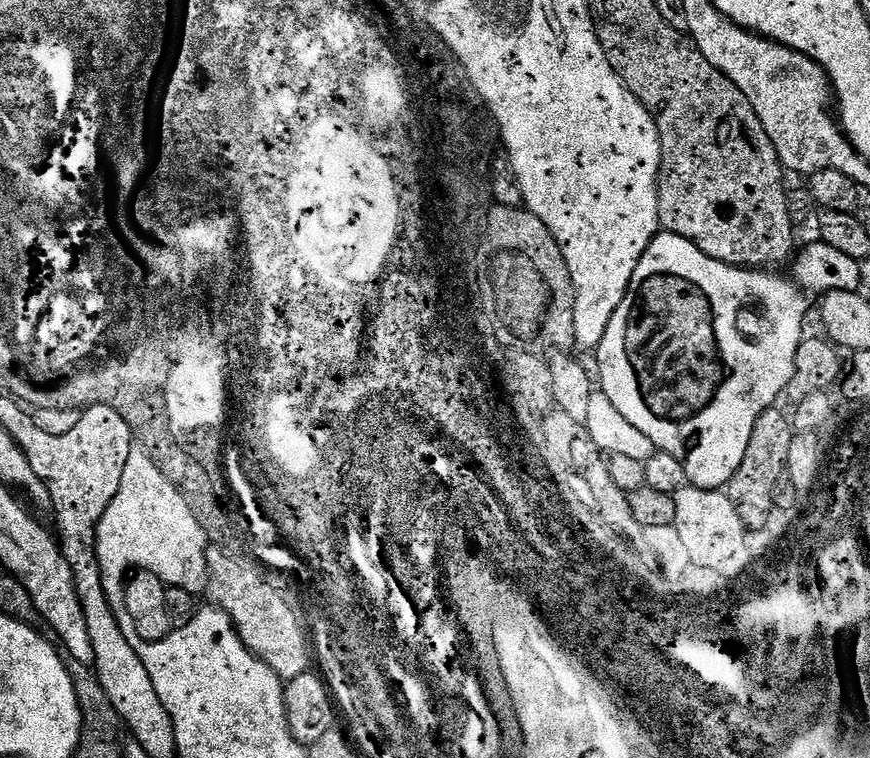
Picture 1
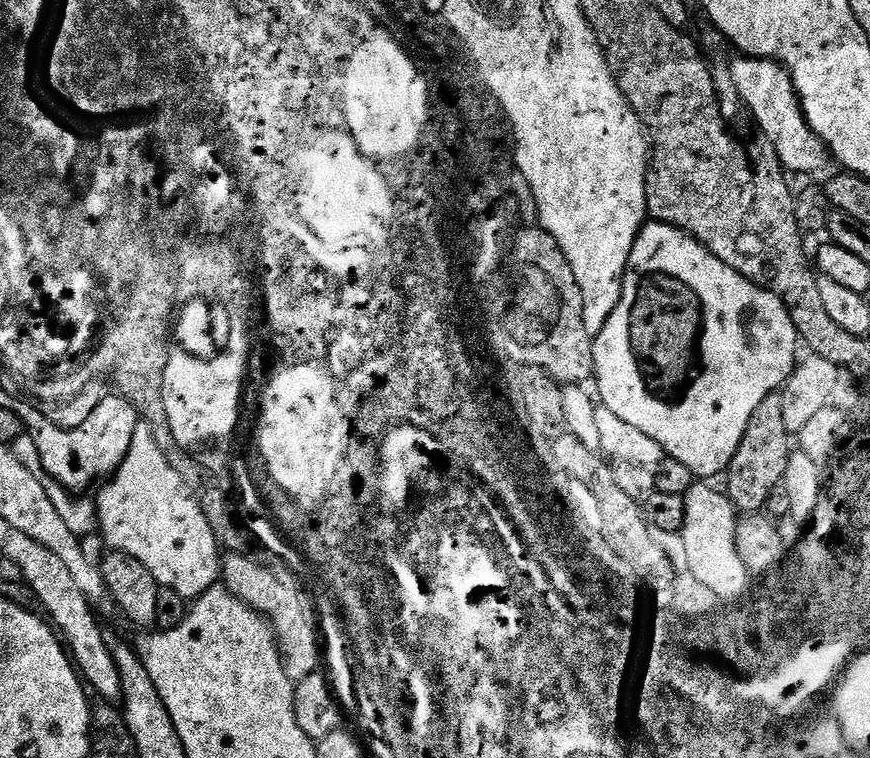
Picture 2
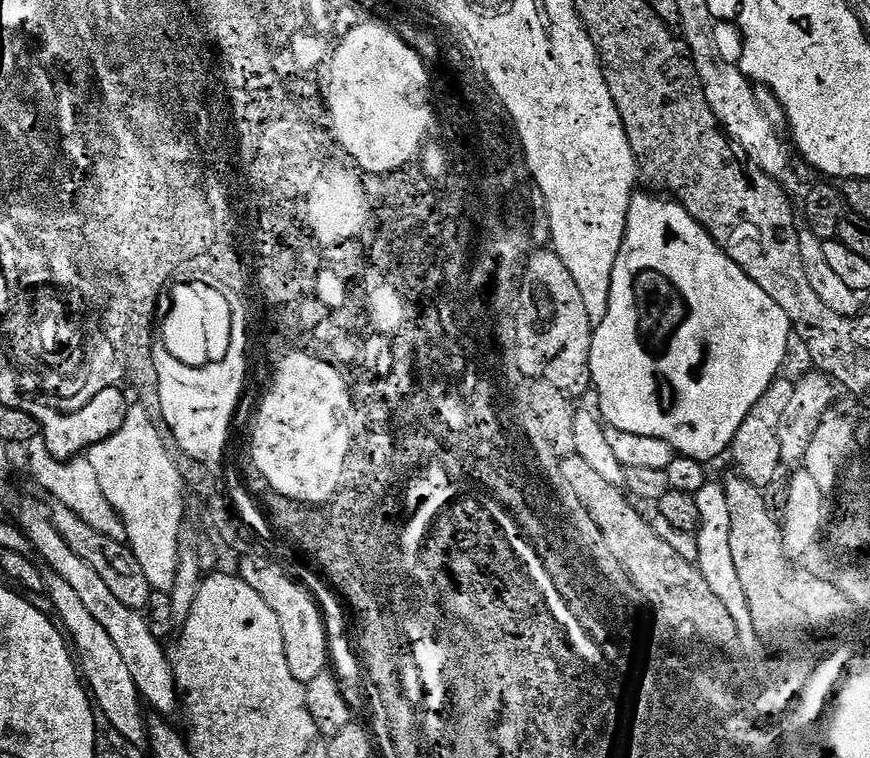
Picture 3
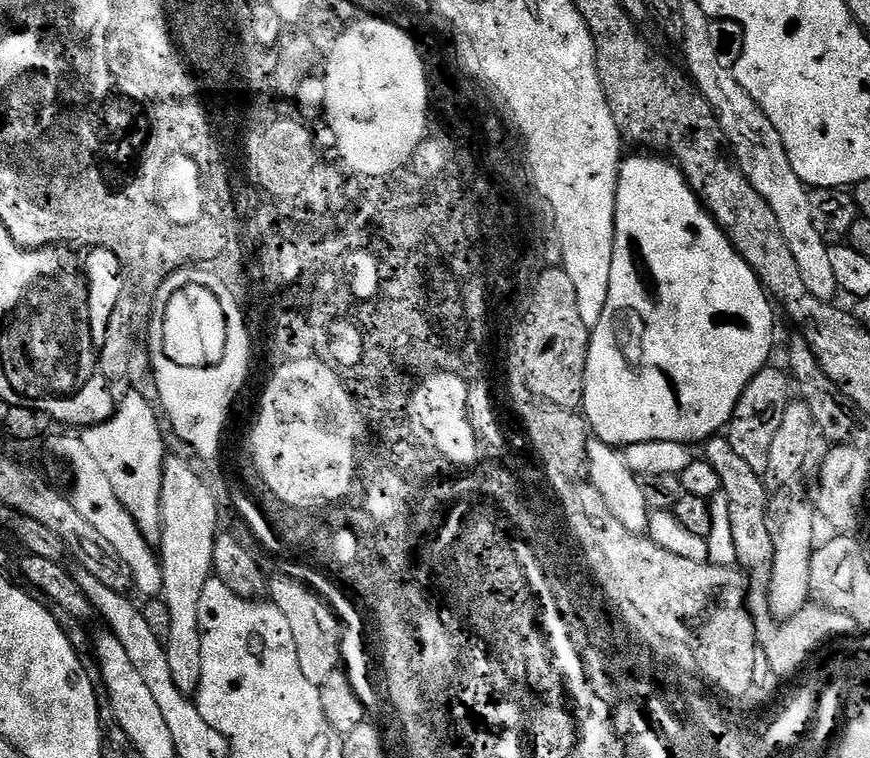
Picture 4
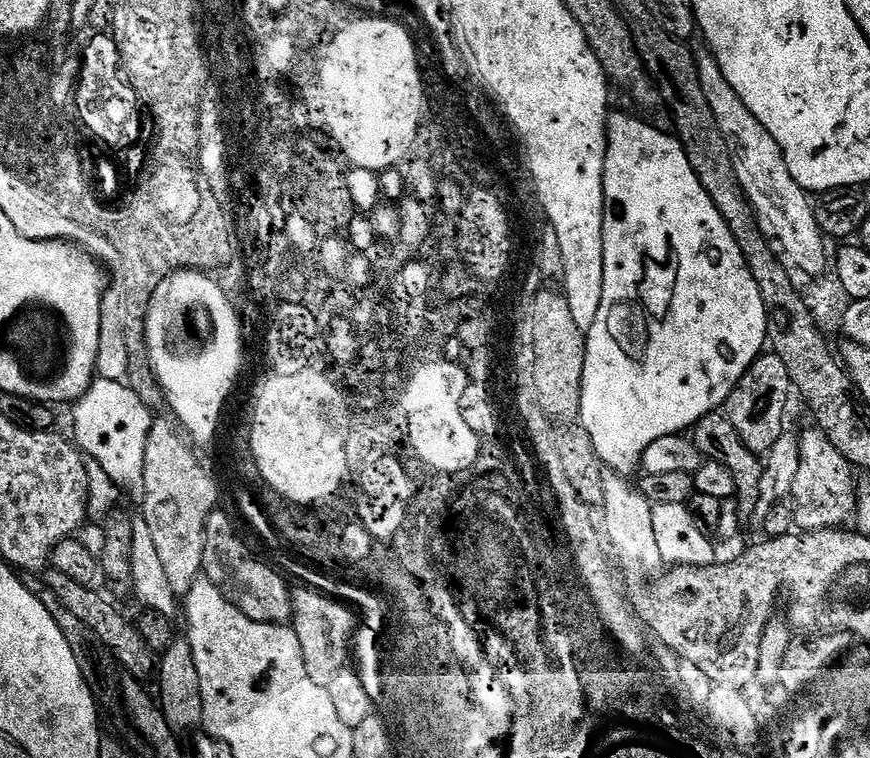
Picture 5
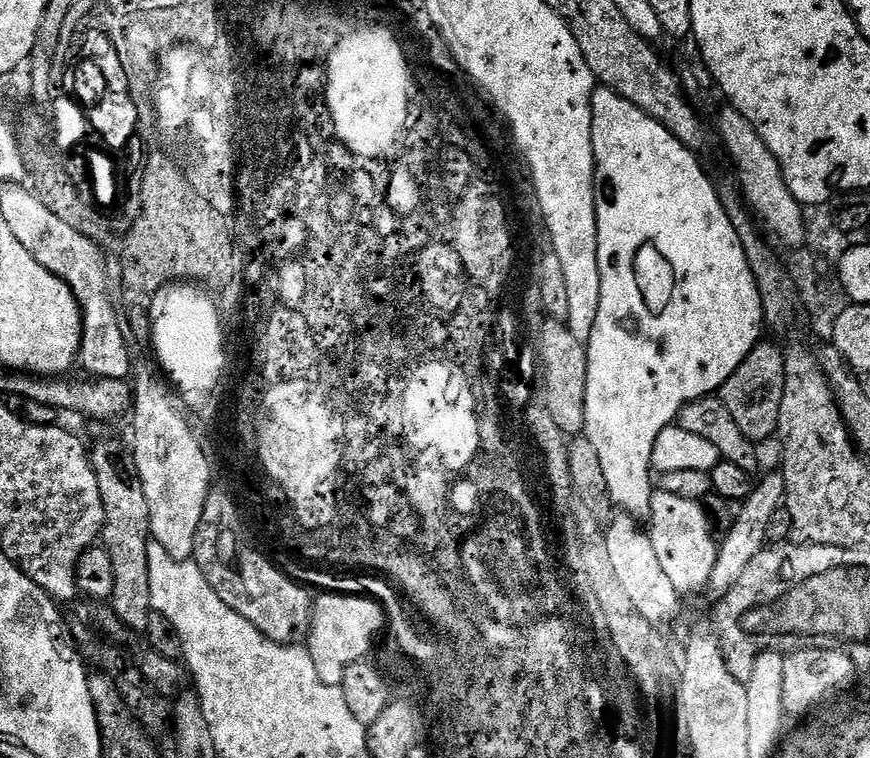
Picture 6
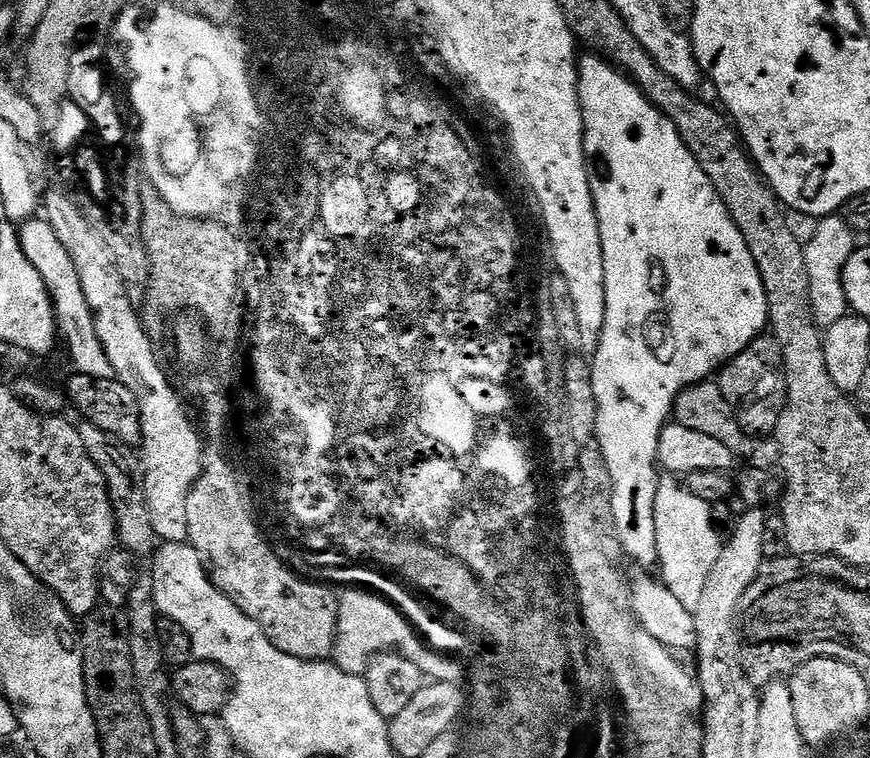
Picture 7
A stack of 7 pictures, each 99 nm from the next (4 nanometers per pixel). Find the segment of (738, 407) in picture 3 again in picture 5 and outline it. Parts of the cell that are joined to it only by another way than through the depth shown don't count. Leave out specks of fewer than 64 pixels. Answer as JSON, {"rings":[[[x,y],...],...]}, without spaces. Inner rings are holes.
{"rings":[[[613,111],[608,118],[608,149],[604,155],[604,225],[602,226],[602,246],[604,247],[604,271],[605,276],[602,278],[602,306],[598,306],[598,318],[594,318],[594,326],[590,326],[590,330],[586,334],[586,362],[584,363],[584,373],[582,374],[582,402],[580,403],[580,415],[578,417],[579,427],[583,428],[590,438],[596,456],[600,460],[601,465],[605,469],[611,470],[617,476],[625,478],[631,477],[631,472],[635,468],[639,469],[642,464],[642,457],[646,446],[650,446],[650,442],[658,442],[658,438],[666,438],[667,436],[675,436],[677,434],[687,433],[696,427],[700,419],[706,418],[712,412],[723,409],[728,403],[730,394],[738,386],[738,382],[742,378],[742,374],[746,374],[746,370],[751,366],[758,357],[765,351],[766,341],[768,339],[768,311],[764,309],[762,302],[762,294],[758,290],[758,282],[754,282],[754,274],[750,274],[746,258],[742,254],[742,250],[738,246],[738,242],[734,242],[734,234],[730,234],[730,226],[726,226],[724,216],[718,214],[718,210],[714,206],[714,202],[710,198],[710,194],[702,186],[702,182],[698,178],[698,174],[694,174],[694,166],[690,166],[690,158],[686,154],[684,145],[680,143],[675,135],[663,132],[660,128],[655,128],[652,124],[647,124],[644,120],[639,120],[636,116],[627,116],[624,112]]]}

